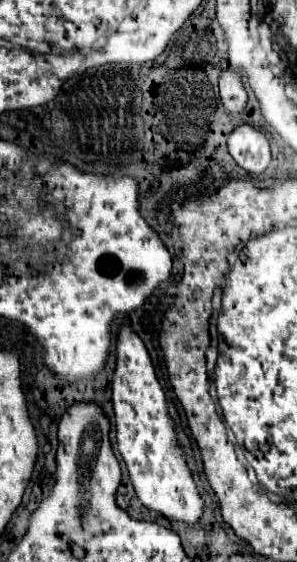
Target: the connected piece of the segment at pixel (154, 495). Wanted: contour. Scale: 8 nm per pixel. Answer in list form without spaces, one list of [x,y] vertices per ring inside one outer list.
[[[122,326],[116,340],[116,370],[112,380],[112,404],[116,414],[116,444],[128,468],[130,484],[138,500],[152,512],[188,526],[200,522],[204,500],[188,468],[178,442],[176,424],[168,412],[164,390],[156,378],[150,354],[130,326]]]

